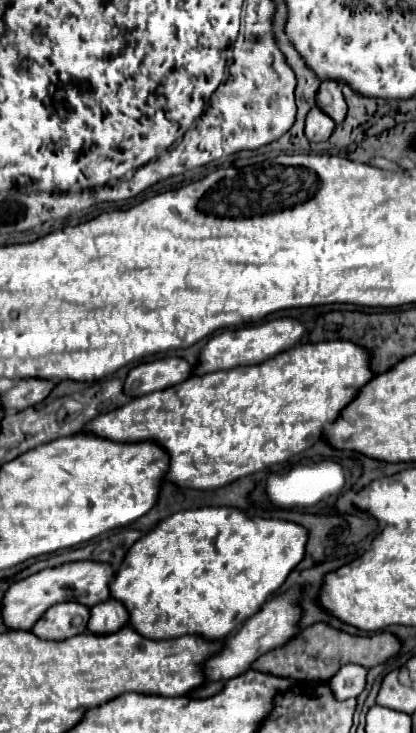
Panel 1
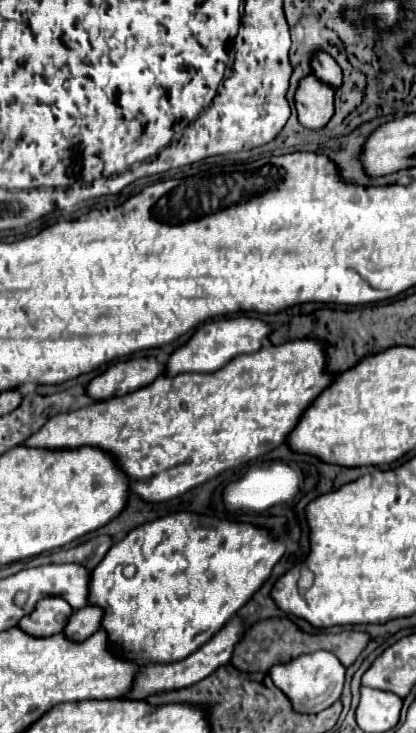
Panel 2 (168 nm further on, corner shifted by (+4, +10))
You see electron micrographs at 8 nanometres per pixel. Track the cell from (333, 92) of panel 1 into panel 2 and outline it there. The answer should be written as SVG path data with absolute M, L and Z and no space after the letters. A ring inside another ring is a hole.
M316 50L316 52L312 54L310 68L312 68L312 72L314 72L322 82L326 82L326 84L330 84L330 86L334 86L334 88L338 88L338 86L342 84L342 70L340 70L340 66L338 66L336 60L334 60L330 54L326 54L324 50Z

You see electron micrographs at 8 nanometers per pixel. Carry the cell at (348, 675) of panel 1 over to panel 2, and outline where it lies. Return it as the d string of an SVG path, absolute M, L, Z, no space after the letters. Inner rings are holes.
M322 650L322 652L314 652L314 654L304 654L286 664L274 666L270 670L270 678L290 698L294 712L316 714L320 710L326 710L340 698L342 686L344 686L344 672L346 672L346 668L342 668L338 658L334 654Z

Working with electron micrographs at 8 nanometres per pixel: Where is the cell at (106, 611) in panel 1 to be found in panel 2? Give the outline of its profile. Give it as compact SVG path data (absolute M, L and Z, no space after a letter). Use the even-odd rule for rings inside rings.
M84 606L70 616L70 622L66 624L66 630L62 630L62 634L66 634L66 638L88 638L90 634L94 634L94 630L100 630L100 620L100 608Z

